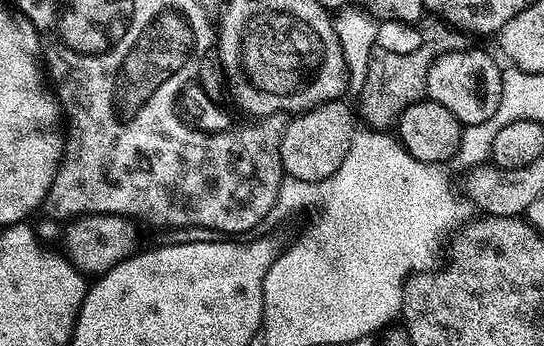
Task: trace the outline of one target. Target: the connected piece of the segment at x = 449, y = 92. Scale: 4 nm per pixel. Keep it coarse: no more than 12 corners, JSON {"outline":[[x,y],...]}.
{"outline":[[450,51],[426,95],[467,127],[499,108],[503,68],[486,51]]}

